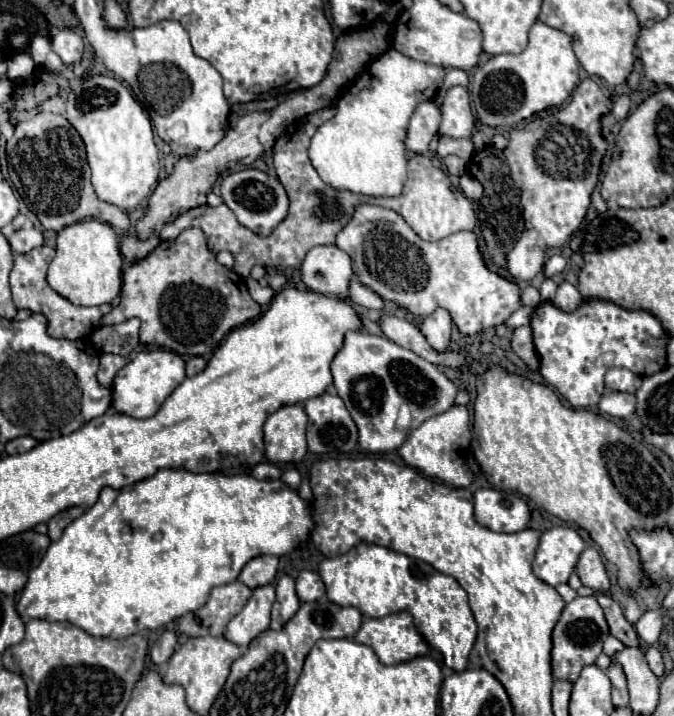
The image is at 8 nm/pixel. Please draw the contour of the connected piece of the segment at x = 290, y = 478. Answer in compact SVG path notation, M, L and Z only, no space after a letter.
M291 467L291 469L285 469L285 471L283 471L281 481L283 481L285 485L289 485L291 489L297 489L299 483L301 483L301 475L299 475L299 471L297 471L295 467Z

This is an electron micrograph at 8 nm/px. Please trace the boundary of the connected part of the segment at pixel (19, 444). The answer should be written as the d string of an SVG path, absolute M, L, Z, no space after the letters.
M17 437L17 439L13 439L13 441L9 441L9 443L5 445L5 451L7 451L9 455L25 453L25 451L31 451L37 443L39 443L39 441L33 439L33 437Z

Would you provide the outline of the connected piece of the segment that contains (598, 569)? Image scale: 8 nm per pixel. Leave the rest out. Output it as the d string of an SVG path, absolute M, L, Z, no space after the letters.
M593 547L583 549L575 571L585 587L591 587L593 591L599 591L599 593L605 593L609 589L609 577L605 573L605 567L601 563L597 549Z

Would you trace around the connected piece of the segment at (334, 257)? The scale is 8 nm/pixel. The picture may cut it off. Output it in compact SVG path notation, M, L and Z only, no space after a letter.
M337 245L313 247L301 265L301 279L307 289L349 297L349 281L353 277L351 257Z

